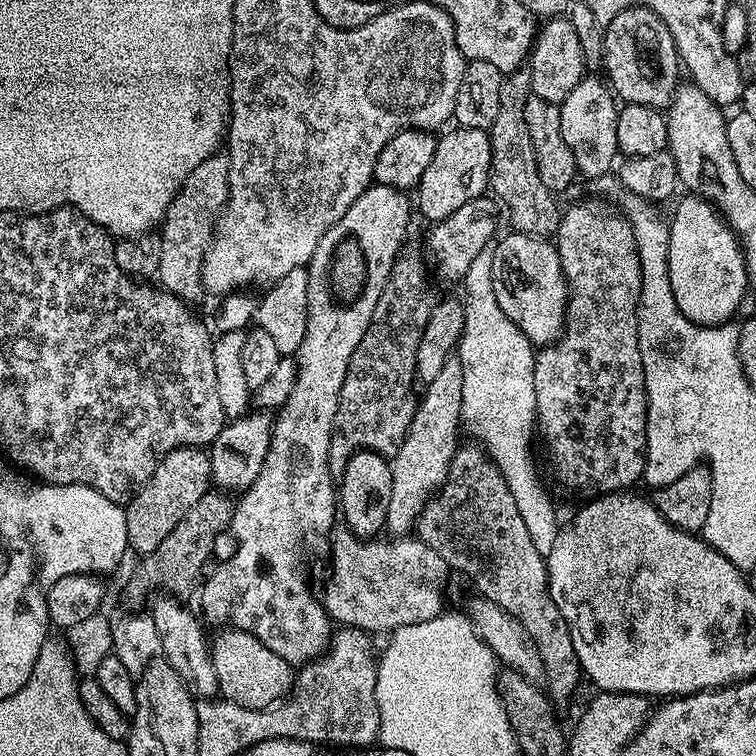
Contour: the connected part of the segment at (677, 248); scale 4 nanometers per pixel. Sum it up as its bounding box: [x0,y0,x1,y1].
[668,195,749,324]

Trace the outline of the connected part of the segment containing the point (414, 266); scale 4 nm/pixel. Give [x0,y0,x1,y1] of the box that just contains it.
[328,256,437,477]

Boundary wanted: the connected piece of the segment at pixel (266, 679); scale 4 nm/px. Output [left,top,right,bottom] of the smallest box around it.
[210,627,294,709]

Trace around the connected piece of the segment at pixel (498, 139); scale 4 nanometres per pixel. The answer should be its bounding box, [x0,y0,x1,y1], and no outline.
[488,66,562,238]

